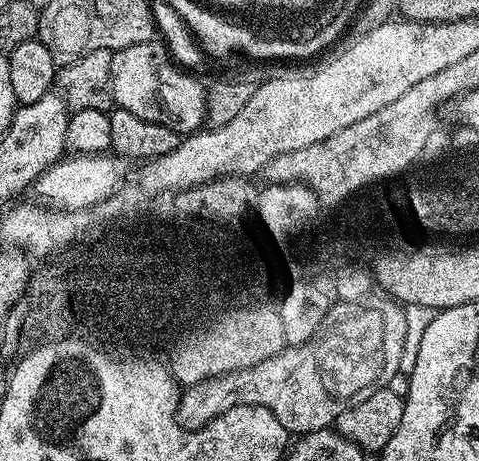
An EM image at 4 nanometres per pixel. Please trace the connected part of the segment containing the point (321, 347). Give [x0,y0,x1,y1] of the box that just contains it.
[178,297,405,437]

